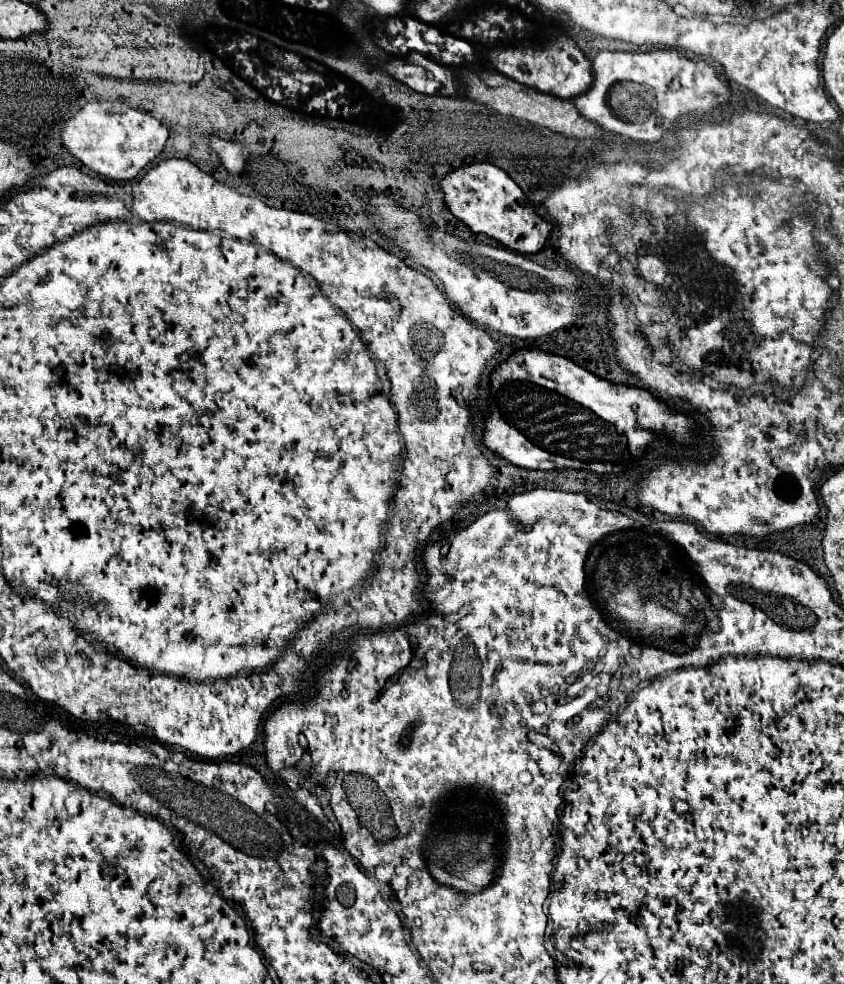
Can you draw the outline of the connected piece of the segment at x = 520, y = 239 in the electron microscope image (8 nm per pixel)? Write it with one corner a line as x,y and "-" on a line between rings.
492,163
466,165
446,175
440,187
444,193
444,203
450,209
450,213
458,221
462,221
472,233
484,233
518,253
538,253
544,247
552,225
536,215
534,207
520,191
520,187
496,165

